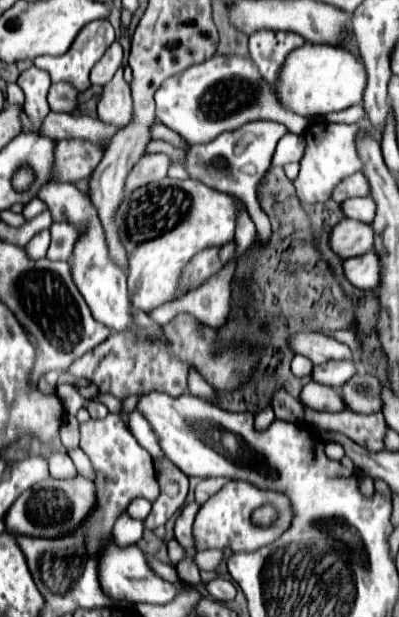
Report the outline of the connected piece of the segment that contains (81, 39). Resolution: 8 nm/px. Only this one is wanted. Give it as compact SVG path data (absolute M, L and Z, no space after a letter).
M97 19L93 23L87 23L85 29L79 31L77 39L73 41L73 45L69 47L69 51L65 55L61 55L61 57L49 57L49 55L47 57L37 57L33 63L39 69L47 71L51 75L53 83L57 83L57 81L69 81L69 83L73 83L73 87L77 91L87 91L91 87L91 83L89 83L89 71L91 71L91 67L103 57L105 49L113 41L115 41L115 31L113 31L111 23L107 19Z

